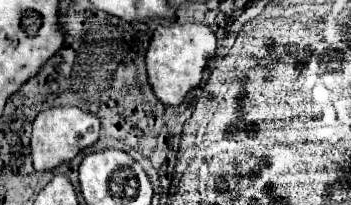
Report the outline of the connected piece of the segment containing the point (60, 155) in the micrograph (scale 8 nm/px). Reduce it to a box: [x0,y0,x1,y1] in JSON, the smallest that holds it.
[30,106,100,170]

